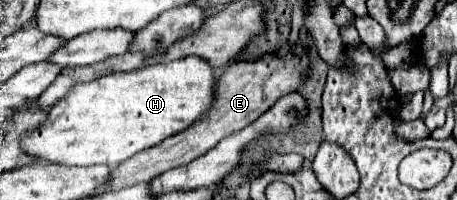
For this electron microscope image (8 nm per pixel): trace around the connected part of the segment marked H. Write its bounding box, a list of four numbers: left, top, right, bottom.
[20,57,214,167]

